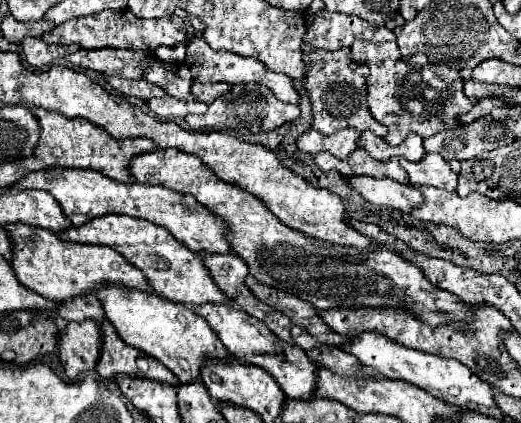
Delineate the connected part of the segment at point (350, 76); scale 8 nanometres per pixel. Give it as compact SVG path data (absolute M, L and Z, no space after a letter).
M303 44L303 52L305 52L305 68L307 68L303 82L311 98L313 128L327 136L343 128L357 128L359 132L371 130L377 136L385 138L387 128L383 128L383 124L379 124L367 108L367 84L365 84L367 66L353 62L349 48L329 52L329 50L317 50L309 44Z

